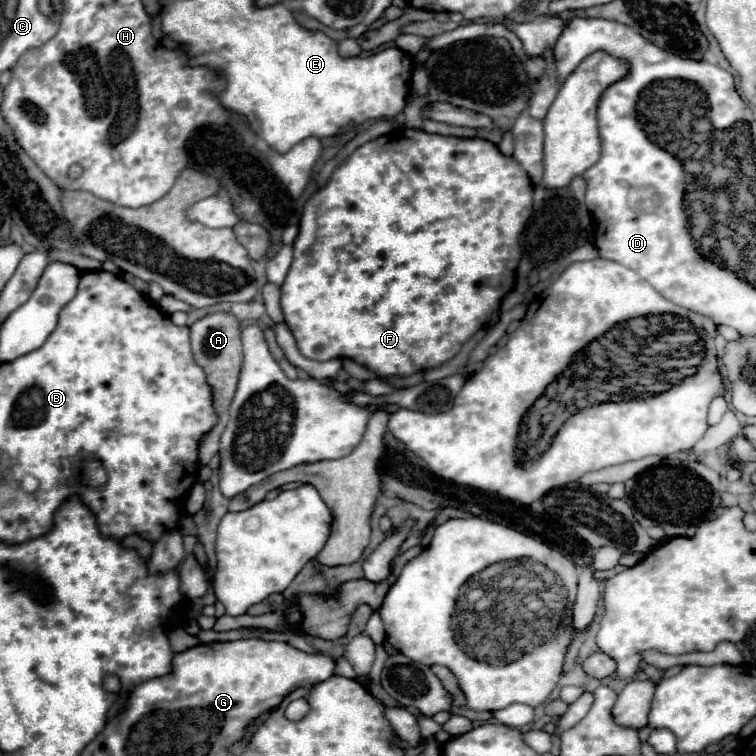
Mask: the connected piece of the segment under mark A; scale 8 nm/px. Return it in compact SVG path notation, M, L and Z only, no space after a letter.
M209 314L197 320L191 326L191 348L193 348L195 362L203 368L207 384L211 386L213 406L217 412L217 424L199 442L199 464L205 466L219 450L219 434L223 432L223 426L227 424L227 406L231 404L231 398L235 394L235 386L239 380L239 366L243 362L241 328L239 328L237 318L231 314Z

